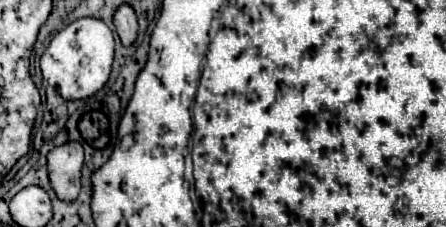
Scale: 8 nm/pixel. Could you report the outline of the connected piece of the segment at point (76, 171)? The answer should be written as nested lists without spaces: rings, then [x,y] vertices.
[[[66,142],[56,146],[48,154],[50,184],[56,196],[64,202],[72,202],[80,194],[80,176],[84,164],[84,150],[80,142]]]

